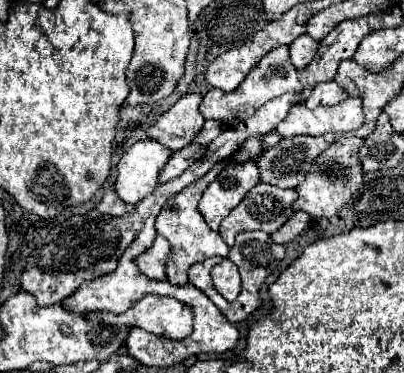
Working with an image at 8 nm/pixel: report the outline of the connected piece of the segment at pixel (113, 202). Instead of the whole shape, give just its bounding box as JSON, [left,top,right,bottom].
[97,191,129,215]

